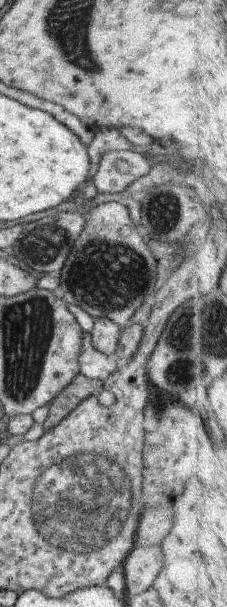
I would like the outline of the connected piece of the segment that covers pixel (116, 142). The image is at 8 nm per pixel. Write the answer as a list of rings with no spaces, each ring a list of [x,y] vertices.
[[[99,127],[94,129],[93,139],[87,147],[88,161],[88,173],[86,173],[86,179],[92,179],[98,166],[98,160],[101,153],[104,150],[130,150],[132,144],[128,142],[122,134],[116,128]]]

